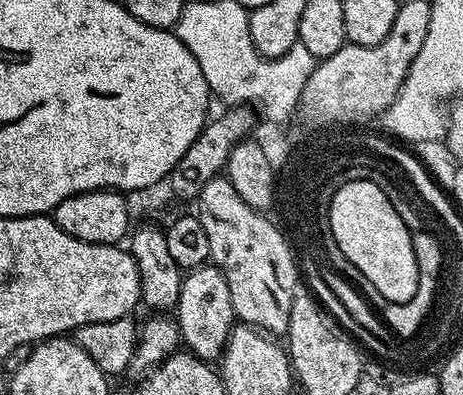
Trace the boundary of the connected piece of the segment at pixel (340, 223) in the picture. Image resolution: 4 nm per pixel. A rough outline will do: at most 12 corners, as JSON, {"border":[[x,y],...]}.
{"border":[[374,181],[333,190],[340,251],[396,305],[416,295],[407,218]]}

